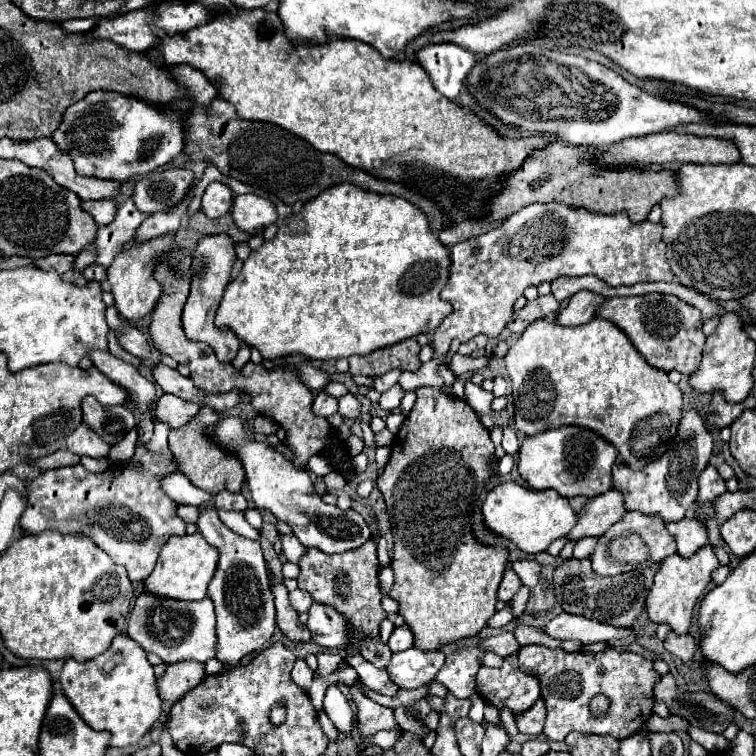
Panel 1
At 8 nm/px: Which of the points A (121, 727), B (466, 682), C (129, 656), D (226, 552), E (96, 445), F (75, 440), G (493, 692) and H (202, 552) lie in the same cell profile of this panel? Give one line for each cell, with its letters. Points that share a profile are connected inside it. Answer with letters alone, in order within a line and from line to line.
A C
B
D
E F
G
H

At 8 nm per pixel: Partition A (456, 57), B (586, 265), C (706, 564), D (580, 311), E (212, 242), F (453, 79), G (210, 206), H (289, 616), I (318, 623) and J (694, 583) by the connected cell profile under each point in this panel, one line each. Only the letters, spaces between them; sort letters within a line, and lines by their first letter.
A F
B
C J
D
E
G
H
I

